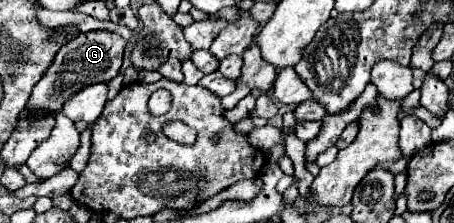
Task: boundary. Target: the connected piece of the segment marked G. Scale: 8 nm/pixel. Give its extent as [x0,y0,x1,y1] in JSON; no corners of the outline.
[21,31,127,115]

